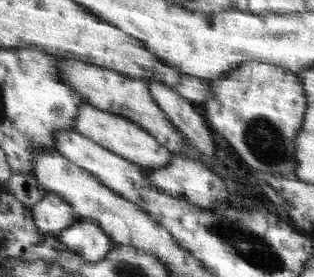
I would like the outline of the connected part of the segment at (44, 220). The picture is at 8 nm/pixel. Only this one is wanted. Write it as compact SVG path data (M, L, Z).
M45 193L42 200L31 208L33 219L42 232L52 231L53 235L65 231L78 219L73 205L54 193Z

